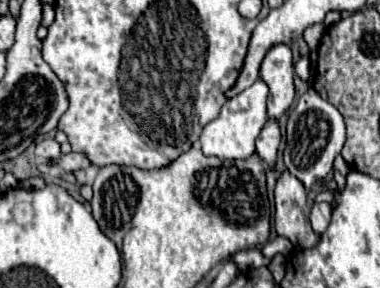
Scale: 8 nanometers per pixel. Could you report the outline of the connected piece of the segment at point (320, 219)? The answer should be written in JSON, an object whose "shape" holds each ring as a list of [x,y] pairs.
{"shape":[[[318,202],[318,204],[312,206],[310,218],[312,218],[314,230],[316,230],[318,234],[326,232],[326,228],[328,228],[328,224],[330,224],[330,216],[332,216],[332,206],[330,206],[328,202]]]}

